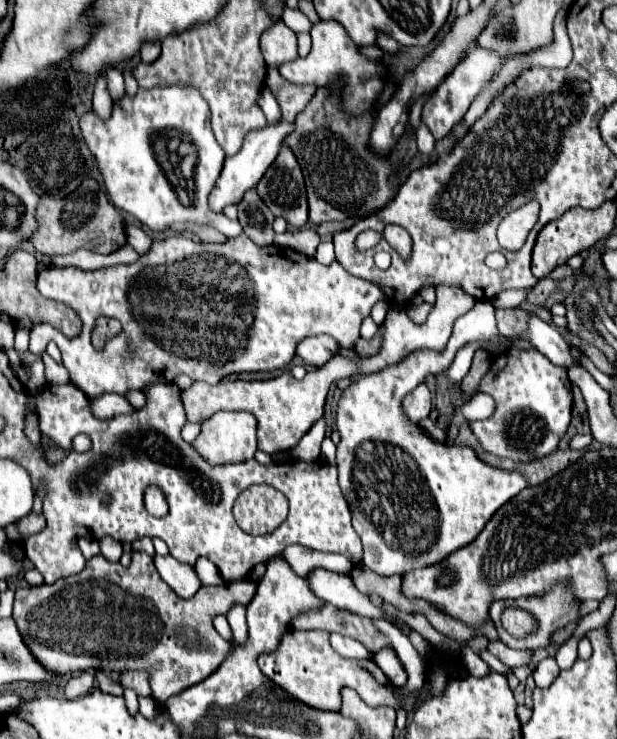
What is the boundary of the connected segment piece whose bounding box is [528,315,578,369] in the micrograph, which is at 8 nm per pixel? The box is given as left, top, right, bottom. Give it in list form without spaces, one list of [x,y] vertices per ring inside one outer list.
[[[536,315],[530,319],[528,339],[554,365],[560,365],[564,369],[570,369],[570,365],[578,365],[578,361],[570,355],[570,345],[562,339],[562,335]]]

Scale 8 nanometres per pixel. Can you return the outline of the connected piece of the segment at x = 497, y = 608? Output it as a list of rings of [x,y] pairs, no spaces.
[[[562,581],[558,585],[554,585],[550,591],[546,593],[540,593],[540,595],[530,595],[530,597],[520,597],[518,601],[514,601],[514,605],[530,611],[536,615],[540,627],[536,633],[524,637],[524,639],[514,639],[512,635],[508,635],[506,631],[502,631],[502,625],[500,625],[500,613],[502,609],[506,607],[506,601],[492,601],[490,603],[490,619],[494,621],[494,627],[498,631],[498,639],[502,643],[506,643],[508,647],[514,647],[514,649],[548,649],[552,645],[552,635],[558,631],[558,629],[564,629],[566,625],[570,623],[578,623],[582,619],[582,613],[580,613],[580,605],[582,601],[578,601],[578,597],[572,597],[570,591],[564,591],[564,585]]]

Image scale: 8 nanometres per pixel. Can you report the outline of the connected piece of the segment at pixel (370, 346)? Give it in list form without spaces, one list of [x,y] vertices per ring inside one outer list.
[[[380,325],[378,332],[371,340],[365,340],[360,337],[352,350],[364,356],[375,355],[380,350],[380,341],[382,340],[383,331],[384,329],[382,329],[382,325]]]

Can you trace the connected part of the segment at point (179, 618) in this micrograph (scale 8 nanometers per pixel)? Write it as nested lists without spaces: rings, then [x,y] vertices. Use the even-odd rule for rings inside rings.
[[[134,551],[132,553],[132,563],[130,567],[122,567],[120,563],[112,563],[108,561],[104,555],[94,555],[86,569],[78,575],[72,575],[72,577],[66,577],[66,579],[58,579],[56,583],[52,585],[40,585],[40,587],[22,587],[22,589],[16,589],[16,597],[14,597],[14,621],[18,623],[18,631],[22,633],[22,639],[26,641],[26,647],[30,649],[30,653],[34,653],[34,657],[38,657],[38,663],[48,671],[48,673],[72,673],[72,671],[84,671],[84,669],[100,669],[104,673],[120,673],[124,669],[144,669],[150,673],[150,685],[152,685],[152,691],[154,691],[154,699],[158,703],[164,703],[168,697],[200,683],[202,679],[206,679],[208,675],[212,675],[220,665],[222,661],[226,661],[226,657],[232,653],[232,647],[230,643],[226,643],[218,631],[214,629],[212,625],[212,619],[216,615],[224,615],[232,609],[232,605],[240,603],[240,605],[248,605],[252,599],[254,599],[254,593],[256,593],[256,581],[252,579],[240,579],[240,581],[232,581],[232,583],[222,583],[218,587],[200,587],[198,593],[190,599],[182,599],[178,597],[166,583],[164,579],[158,575],[154,563],[152,563],[152,557],[146,555],[146,553],[140,553],[140,551]]]

